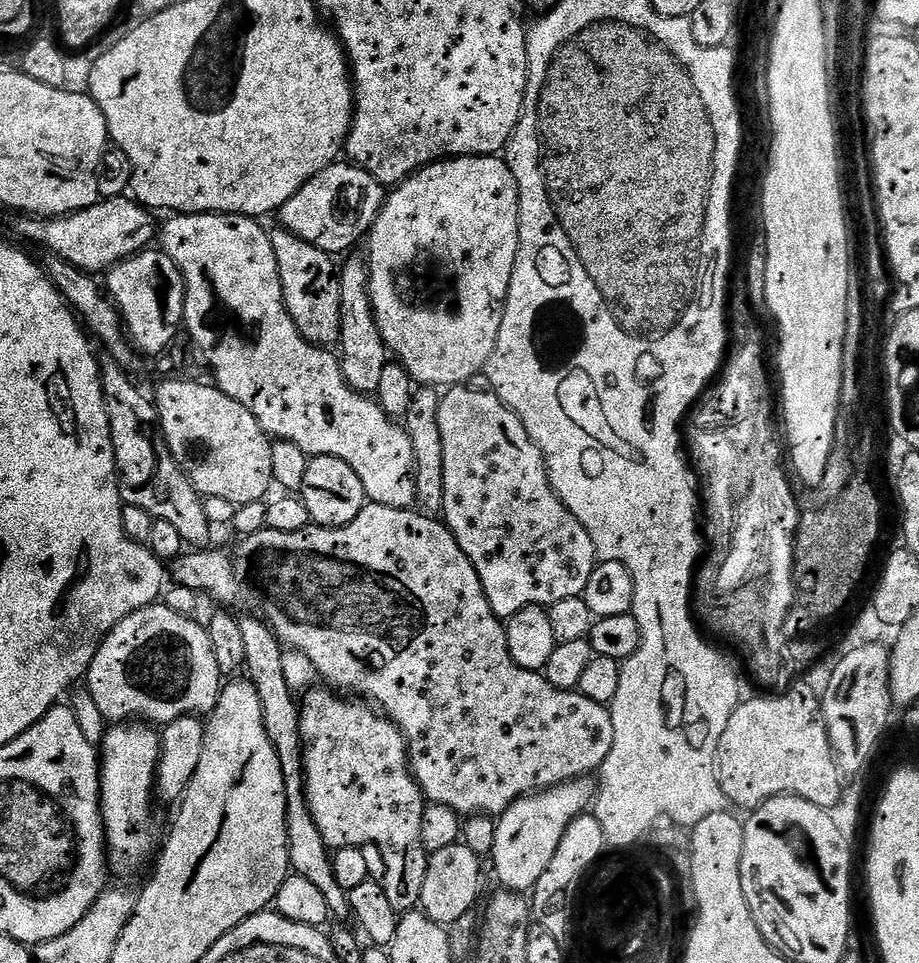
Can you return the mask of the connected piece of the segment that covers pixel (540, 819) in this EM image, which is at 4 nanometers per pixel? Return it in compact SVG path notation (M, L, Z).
M592 778L567 780L564 784L555 784L552 788L541 788L539 792L521 796L506 811L499 813L495 821L496 837L490 857L496 863L496 872L500 875L501 885L513 891L524 892L539 885L550 858L558 850L562 838L569 826L589 811L588 803L592 795L597 795L598 784Z

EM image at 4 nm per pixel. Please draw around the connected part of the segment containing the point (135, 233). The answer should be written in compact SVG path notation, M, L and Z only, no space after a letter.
M128 194L110 196L101 199L99 202L91 204L89 208L81 208L77 212L67 213L65 222L61 228L56 228L52 232L52 244L80 270L93 270L92 268L111 269L113 264L117 264L137 252L147 249L152 239L157 239L158 228L152 225L152 216L136 200L131 200Z

